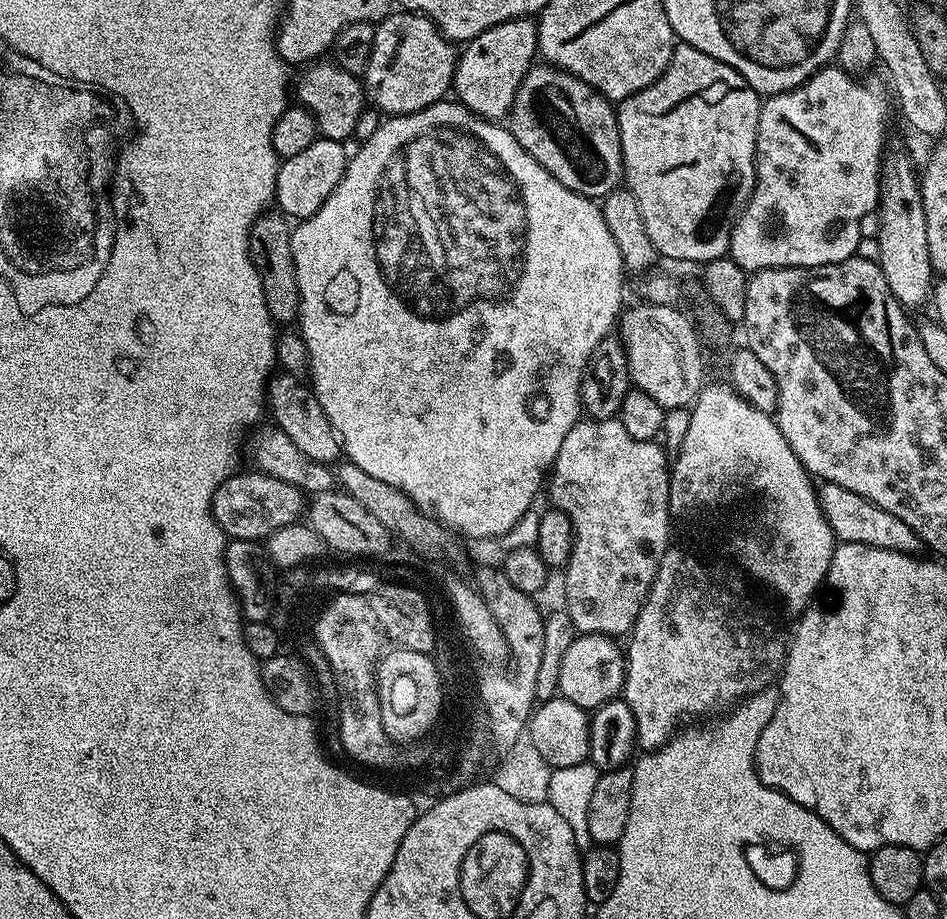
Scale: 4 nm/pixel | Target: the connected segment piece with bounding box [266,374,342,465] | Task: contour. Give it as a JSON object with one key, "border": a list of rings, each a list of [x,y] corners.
{"border":[[[287,374],[273,375],[268,381],[266,408],[274,419],[275,427],[280,428],[306,454],[306,458],[314,458],[314,462],[331,465],[342,456],[340,438],[330,426],[330,418],[326,418],[326,410],[322,410],[322,402],[318,402],[315,392],[300,376]]]}

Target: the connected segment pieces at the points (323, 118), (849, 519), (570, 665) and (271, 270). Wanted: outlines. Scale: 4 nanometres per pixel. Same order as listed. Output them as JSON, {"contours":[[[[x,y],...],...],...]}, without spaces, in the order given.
{"contours":[[[[312,62],[303,69],[304,72],[300,76],[300,81],[295,81],[294,96],[298,99],[299,107],[304,108],[306,111],[316,119],[316,131],[325,140],[338,140],[341,142],[347,141],[347,136],[351,137],[355,133],[358,126],[359,116],[363,114],[366,107],[366,93],[361,77],[354,73],[348,73],[342,69],[335,62]]],[[[824,482],[819,485],[818,495],[822,514],[826,514],[826,522],[830,522],[830,530],[839,543],[861,543],[864,546],[878,547],[880,550],[911,554],[921,551],[920,540],[914,534],[914,530],[910,530],[910,526],[902,522],[902,518],[890,514],[890,510],[874,506],[874,502],[862,498],[862,494],[854,494],[854,490],[846,490],[846,486]]],[[[589,632],[577,634],[574,642],[562,657],[562,666],[558,673],[559,695],[565,696],[574,706],[585,710],[601,708],[606,702],[617,699],[624,691],[625,653],[615,639],[602,634]]],[[[269,210],[252,224],[248,235],[248,253],[252,265],[258,270],[258,278],[262,278],[266,310],[270,310],[273,321],[280,326],[291,325],[288,323],[291,320],[293,323],[300,315],[300,291],[292,253],[292,230],[293,225],[279,211]]]]}

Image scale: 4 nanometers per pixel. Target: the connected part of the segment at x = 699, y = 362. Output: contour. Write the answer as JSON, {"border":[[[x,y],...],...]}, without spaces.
{"border":[[[636,302],[618,317],[618,339],[624,344],[631,383],[665,410],[687,409],[699,396],[704,380],[704,356],[692,324],[670,304]]]}

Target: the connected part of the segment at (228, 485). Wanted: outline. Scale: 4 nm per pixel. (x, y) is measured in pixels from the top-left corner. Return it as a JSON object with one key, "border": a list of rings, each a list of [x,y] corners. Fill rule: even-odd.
{"border":[[[259,470],[244,471],[237,471],[235,476],[231,476],[229,480],[222,482],[222,486],[218,486],[218,490],[212,499],[212,513],[218,522],[218,526],[223,530],[225,537],[233,540],[260,542],[274,534],[276,530],[297,523],[305,515],[306,496],[300,489],[290,486],[290,482],[282,482],[278,478],[270,478]]]}

